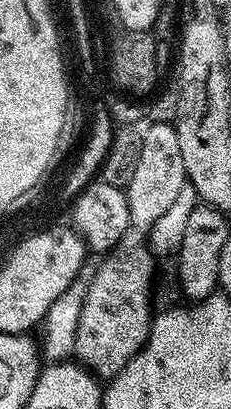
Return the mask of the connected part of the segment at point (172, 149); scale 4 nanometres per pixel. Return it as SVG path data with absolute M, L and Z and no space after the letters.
M174 123L151 124L142 129L141 158L137 158L137 167L133 178L129 178L125 189L129 202L129 224L121 243L99 264L99 269L91 272L89 294L85 294L85 306L81 306L81 318L77 318L77 336L75 338L74 359L88 372L99 378L110 378L124 368L129 361L145 346L151 333L151 283L155 280L156 257L148 247L148 236L155 222L176 201L177 194L189 181L185 162L181 158L181 142L177 142L177 130Z

